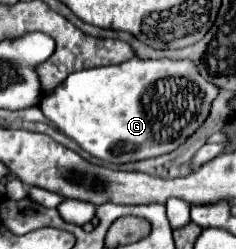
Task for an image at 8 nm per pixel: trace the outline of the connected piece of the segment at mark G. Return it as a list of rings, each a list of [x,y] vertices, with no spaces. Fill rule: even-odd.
[[[138,60],[72,72],[40,102],[44,116],[88,154],[126,164],[178,148],[206,120],[218,90],[184,60]]]

